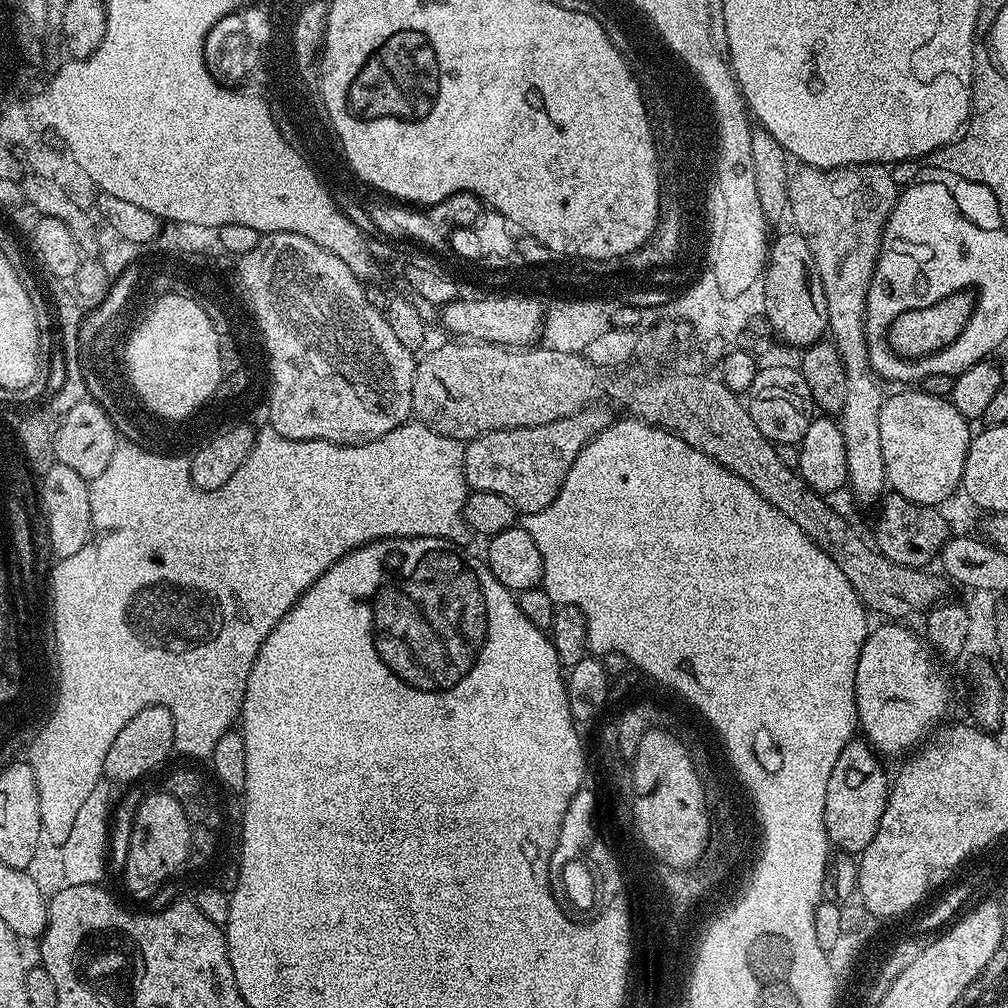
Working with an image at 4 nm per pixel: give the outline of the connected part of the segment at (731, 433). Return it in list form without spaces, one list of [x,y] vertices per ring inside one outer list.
[[[467,338],[449,339],[449,344],[440,344],[425,360],[421,359],[416,366],[414,386],[412,387],[412,410],[415,419],[425,424],[443,436],[449,436],[461,442],[475,440],[476,437],[487,432],[497,432],[507,428],[529,428],[530,426],[546,426],[546,422],[558,422],[558,418],[566,418],[575,412],[597,403],[600,392],[609,396],[616,404],[625,404],[631,415],[638,420],[645,420],[648,424],[667,428],[676,436],[687,440],[690,446],[706,454],[714,462],[718,462],[726,470],[738,474],[770,506],[782,510],[798,530],[802,530],[815,542],[825,554],[846,574],[846,582],[854,586],[858,598],[864,603],[869,613],[876,612],[880,618],[904,618],[912,616],[915,612],[923,613],[941,599],[940,584],[928,573],[928,570],[907,568],[898,562],[890,562],[871,543],[868,544],[848,525],[844,516],[839,516],[825,497],[815,492],[804,481],[799,471],[785,466],[776,453],[776,445],[767,440],[754,426],[754,418],[750,418],[746,405],[742,402],[733,402],[732,395],[721,388],[721,384],[702,380],[700,377],[691,377],[687,372],[665,371],[665,376],[648,376],[645,380],[631,380],[628,376],[607,376],[600,372],[596,364],[587,360],[587,355],[579,352],[562,353],[561,350],[546,349],[543,346],[529,346],[515,348],[509,344],[491,344],[486,340],[469,340]]]

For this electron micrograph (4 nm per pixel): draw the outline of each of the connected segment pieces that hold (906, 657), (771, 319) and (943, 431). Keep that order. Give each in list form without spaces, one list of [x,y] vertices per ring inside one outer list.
[[[900,622],[881,624],[884,624],[881,628],[873,627],[869,631],[862,654],[858,654],[856,718],[863,739],[881,757],[903,757],[945,719],[948,680],[940,673],[941,665],[931,647],[921,637],[920,641]]]
[[[795,230],[784,232],[771,241],[768,263],[762,277],[762,305],[765,308],[766,324],[769,324],[788,344],[809,346],[819,341],[828,332],[826,290],[822,290],[822,278],[802,238]]]
[[[900,390],[904,392],[896,392],[893,396],[889,395],[884,401],[882,410],[880,411],[880,417],[878,418],[878,430],[882,434],[882,458],[884,459],[884,465],[886,466],[887,487],[891,491],[897,492],[902,498],[910,498],[910,502],[918,502],[919,504],[931,504],[933,506],[939,506],[944,500],[950,498],[961,487],[964,479],[964,463],[966,462],[966,454],[968,453],[968,447],[972,441],[974,435],[969,421],[964,419],[962,414],[958,414],[958,410],[952,404],[951,399],[945,398],[944,400],[940,396],[931,396],[928,392],[908,392],[912,390]]]

